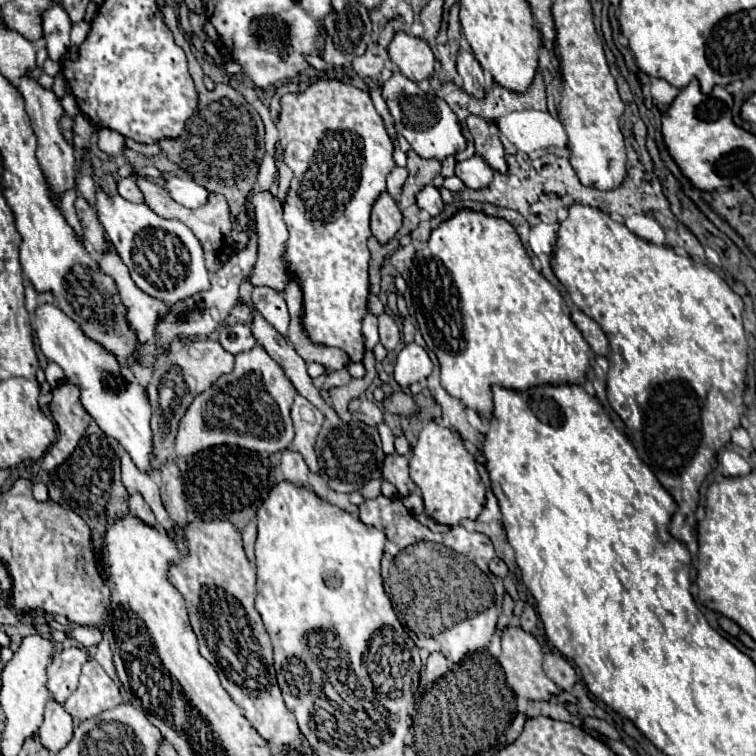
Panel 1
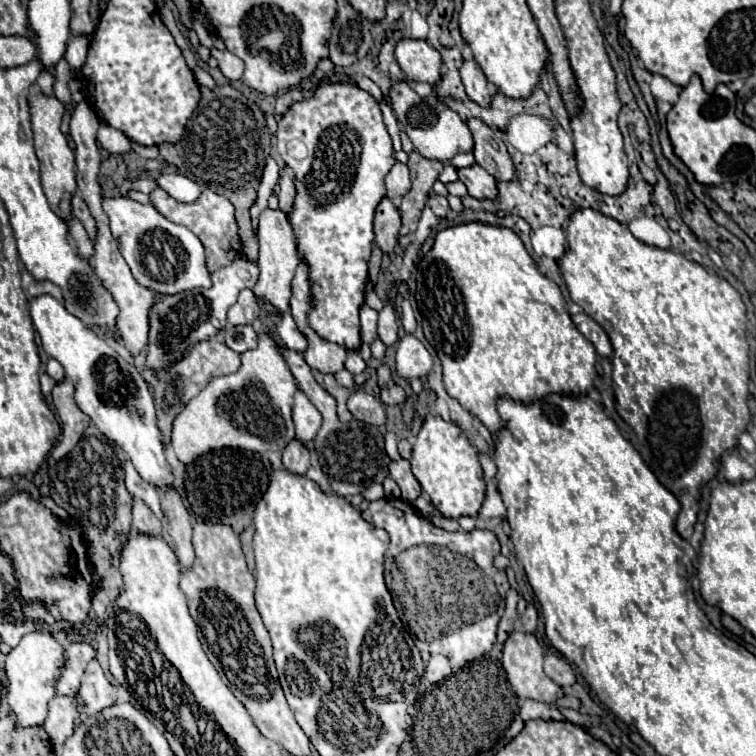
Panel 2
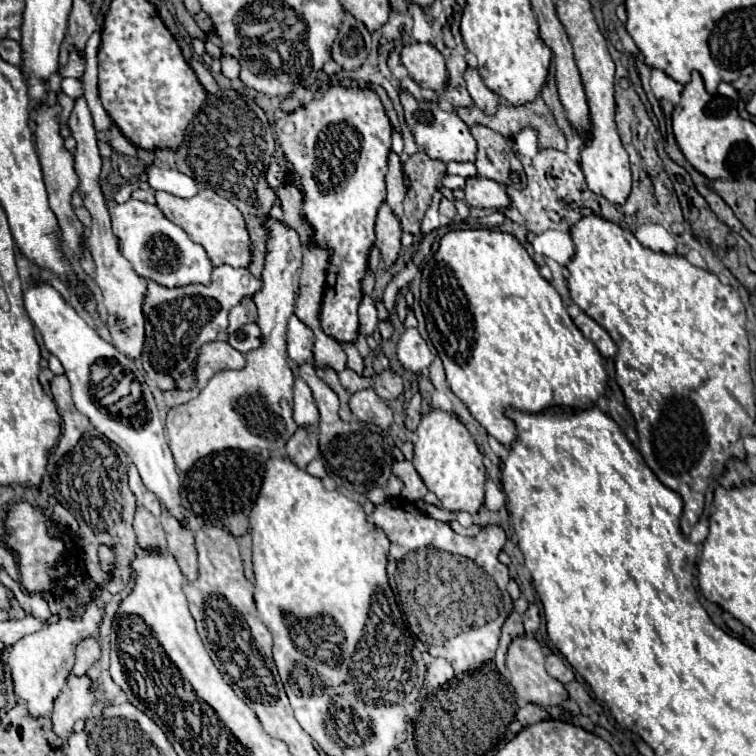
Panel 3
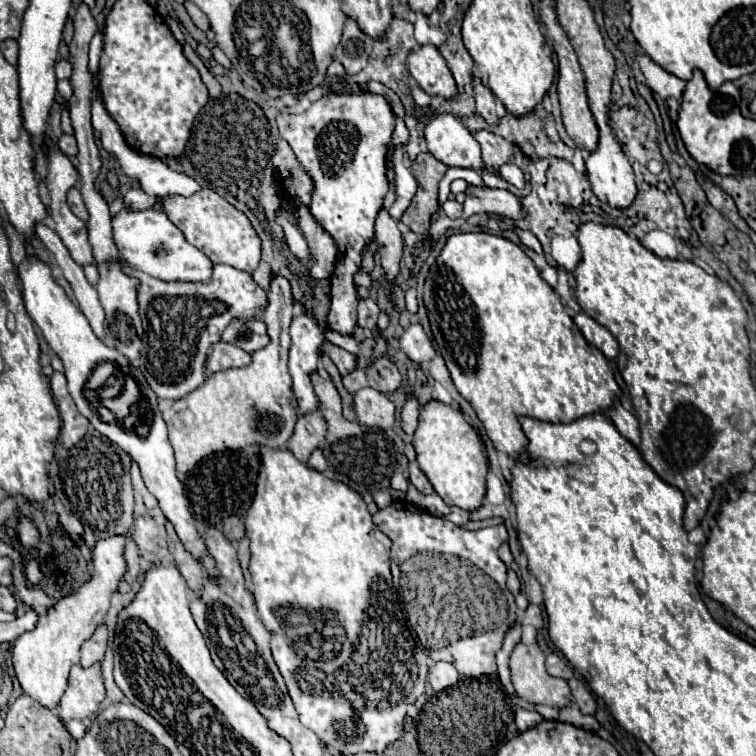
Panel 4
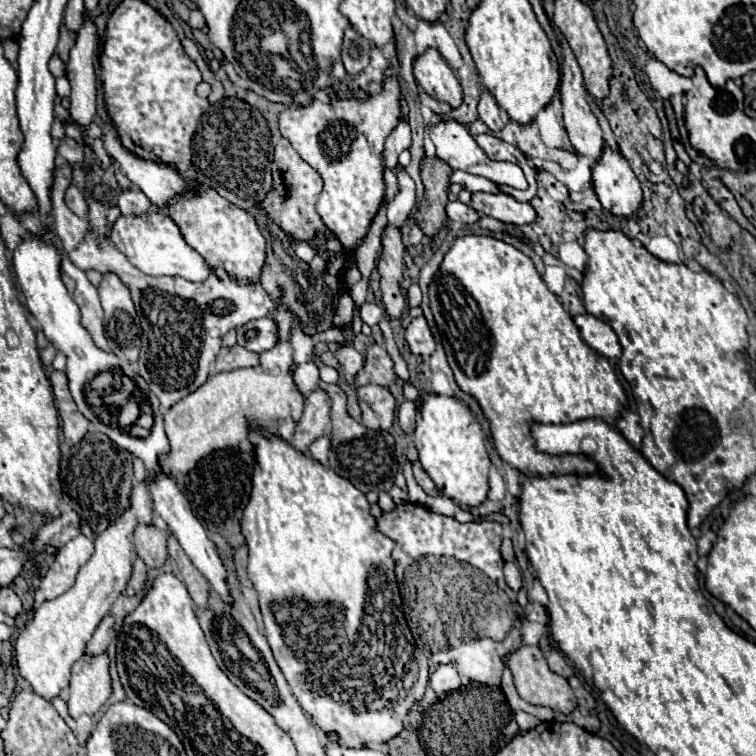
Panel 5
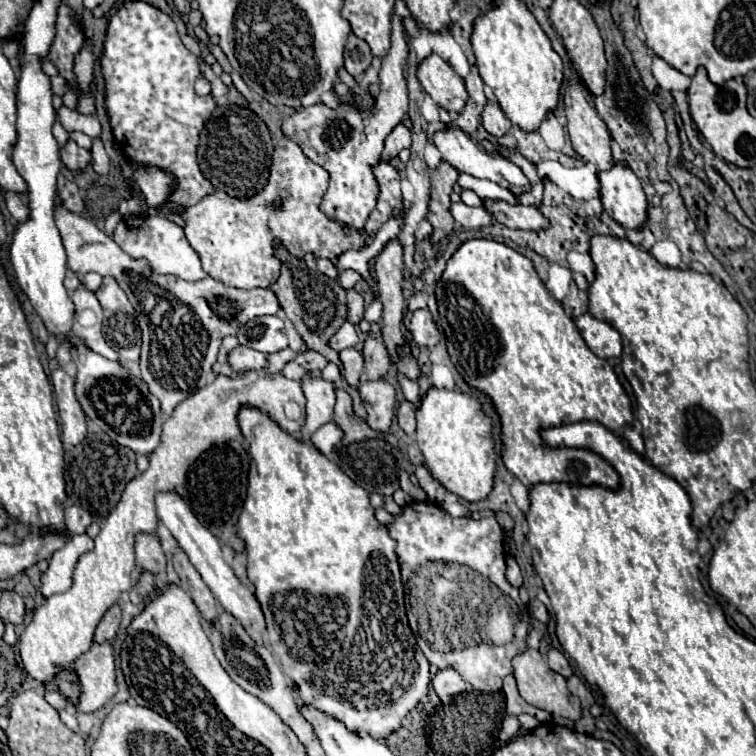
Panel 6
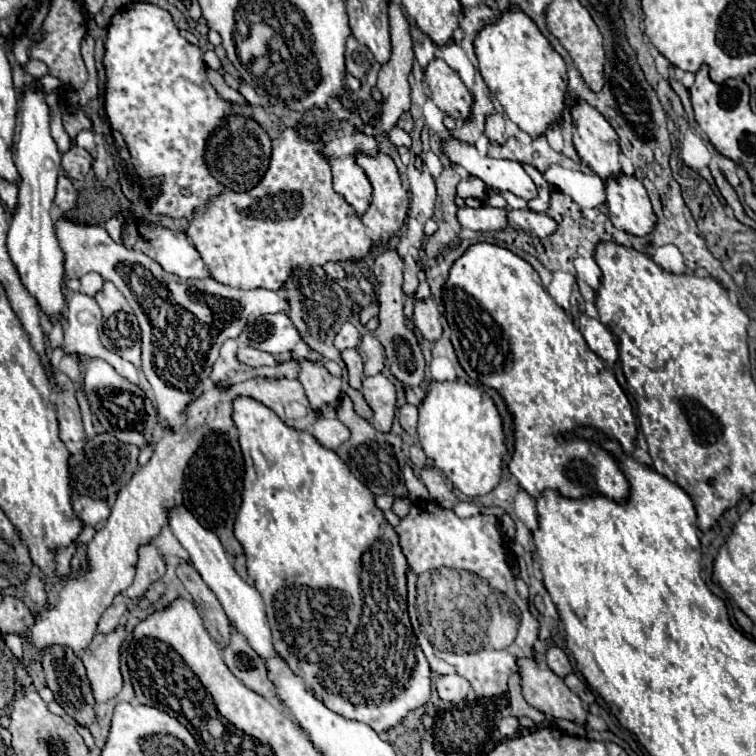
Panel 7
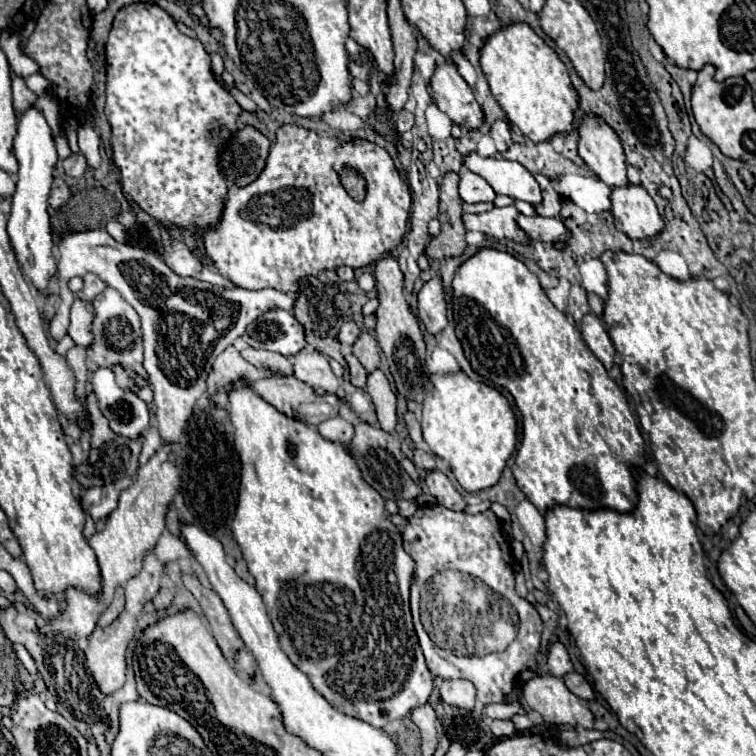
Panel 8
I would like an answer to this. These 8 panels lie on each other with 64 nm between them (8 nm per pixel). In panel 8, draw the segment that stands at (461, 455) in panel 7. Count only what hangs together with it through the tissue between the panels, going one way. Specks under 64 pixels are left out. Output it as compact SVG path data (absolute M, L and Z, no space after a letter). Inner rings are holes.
M466 374L432 376L432 390L422 402L422 436L430 452L448 462L454 478L466 492L492 488L516 446L516 416L508 400Z

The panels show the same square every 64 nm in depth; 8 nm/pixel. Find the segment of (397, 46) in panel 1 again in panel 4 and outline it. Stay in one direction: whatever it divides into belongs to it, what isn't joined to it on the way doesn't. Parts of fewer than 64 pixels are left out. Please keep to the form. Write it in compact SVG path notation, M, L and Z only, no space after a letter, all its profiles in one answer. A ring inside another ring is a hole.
M418 46L408 54L406 64L410 76L426 94L442 98L456 96L456 82L436 46Z

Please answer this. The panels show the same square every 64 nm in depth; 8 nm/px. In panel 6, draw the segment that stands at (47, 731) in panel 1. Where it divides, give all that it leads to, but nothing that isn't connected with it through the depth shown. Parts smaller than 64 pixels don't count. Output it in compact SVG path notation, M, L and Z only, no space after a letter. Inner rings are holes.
M92 644L74 664L76 682L80 686L76 712L96 712L116 694L114 652L112 644Z

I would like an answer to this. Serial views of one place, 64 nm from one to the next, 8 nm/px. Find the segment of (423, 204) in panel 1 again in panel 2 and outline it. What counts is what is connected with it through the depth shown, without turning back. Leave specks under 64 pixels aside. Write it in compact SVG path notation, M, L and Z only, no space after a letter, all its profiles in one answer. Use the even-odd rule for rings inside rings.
M430 194L428 196L428 202L426 202L430 208L432 208L432 212L436 214L436 216L446 216L448 214L448 210L450 210L450 206L448 206L448 202L446 202L446 198L444 196L440 196L440 194Z

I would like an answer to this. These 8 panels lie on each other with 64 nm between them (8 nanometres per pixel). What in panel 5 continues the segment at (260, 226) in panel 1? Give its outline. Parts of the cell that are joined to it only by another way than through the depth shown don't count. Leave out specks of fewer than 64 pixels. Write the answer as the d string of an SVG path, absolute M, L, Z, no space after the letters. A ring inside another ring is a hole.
M276 306L268 318L276 324L278 342L272 350L260 352L260 364L254 368L238 368L232 372L218 372L210 376L196 392L178 400L164 412L164 428L170 440L170 454L162 460L166 472L188 474L196 462L214 450L236 448L248 440L250 432L264 438L280 438L290 442L294 436L296 422L304 410L304 398L296 392L290 376L292 346L290 346L290 324L294 314L286 306Z

